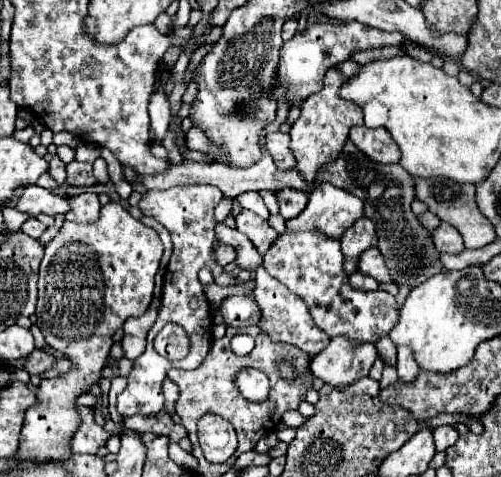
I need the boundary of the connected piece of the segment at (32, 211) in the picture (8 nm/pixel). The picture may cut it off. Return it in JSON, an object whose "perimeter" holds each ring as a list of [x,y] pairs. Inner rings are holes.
{"perimeter":[[[26,186],[16,208],[30,216],[38,216],[38,214],[58,216],[70,210],[70,196],[58,196],[40,186]]]}

